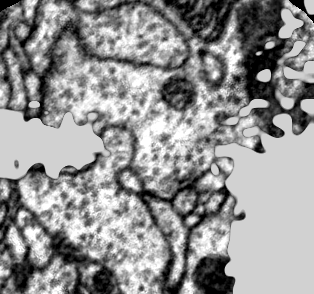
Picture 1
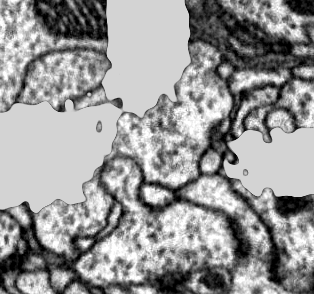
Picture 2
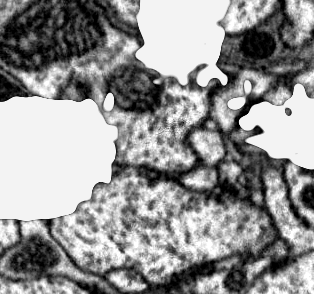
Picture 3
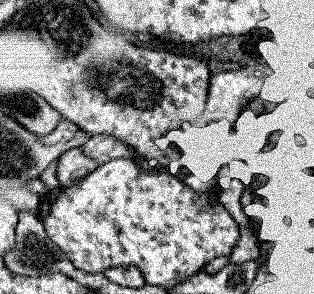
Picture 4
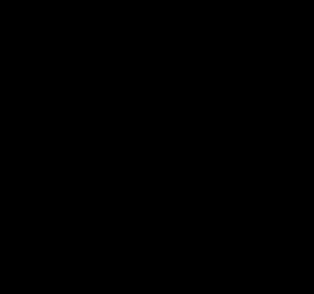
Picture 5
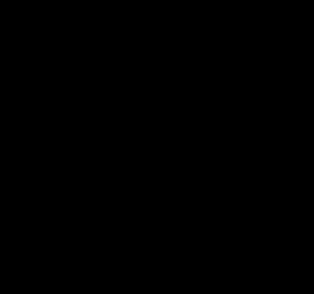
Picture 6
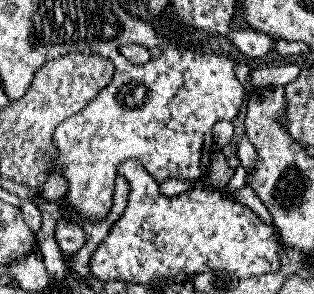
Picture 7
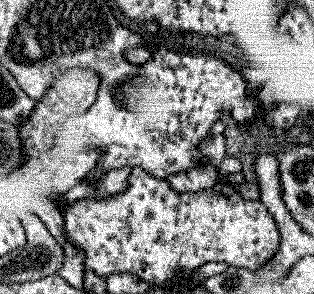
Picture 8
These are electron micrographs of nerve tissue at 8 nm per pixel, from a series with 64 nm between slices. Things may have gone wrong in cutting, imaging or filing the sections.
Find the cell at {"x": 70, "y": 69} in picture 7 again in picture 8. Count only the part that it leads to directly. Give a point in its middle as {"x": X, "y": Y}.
{"x": 75, "y": 92}

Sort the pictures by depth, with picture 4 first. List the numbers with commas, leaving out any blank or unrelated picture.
4, 3, 8, 7, 1, 2

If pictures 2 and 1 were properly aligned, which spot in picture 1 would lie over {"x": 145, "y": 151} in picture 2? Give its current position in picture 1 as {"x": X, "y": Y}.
{"x": 146, "y": 141}

